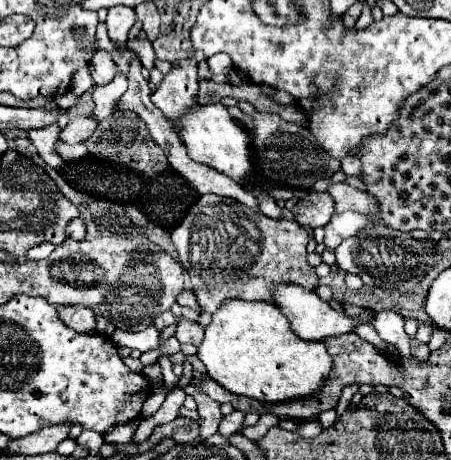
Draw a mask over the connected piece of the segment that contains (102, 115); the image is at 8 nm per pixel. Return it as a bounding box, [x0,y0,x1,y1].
[92,71,128,119]

